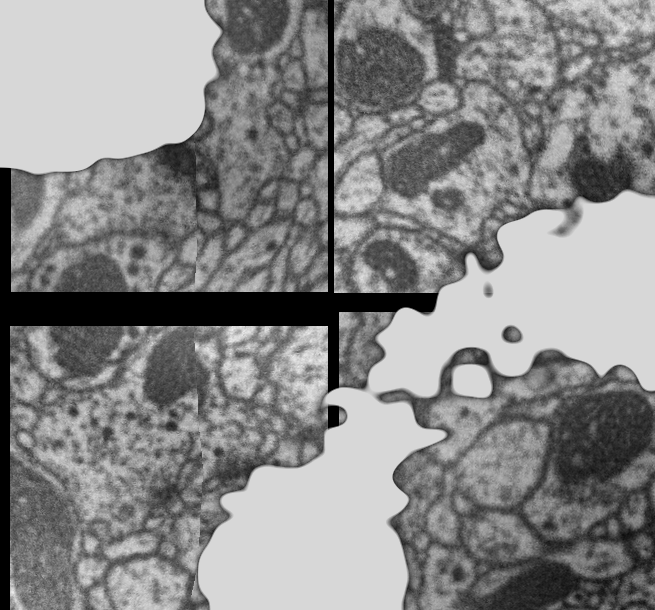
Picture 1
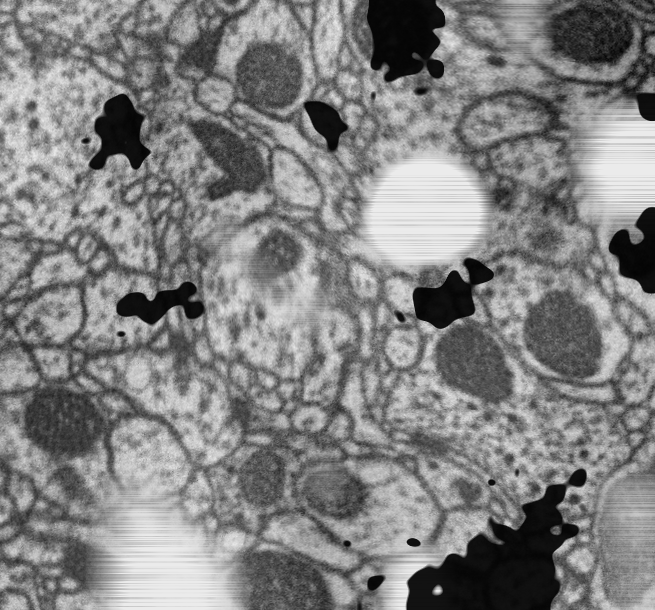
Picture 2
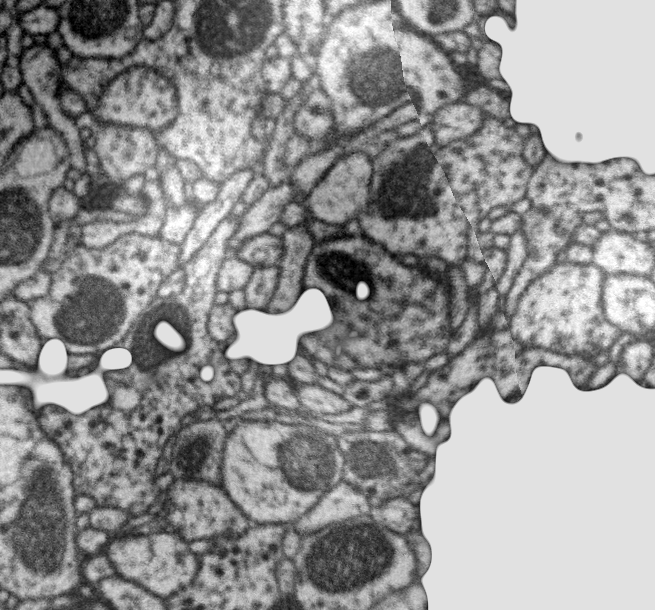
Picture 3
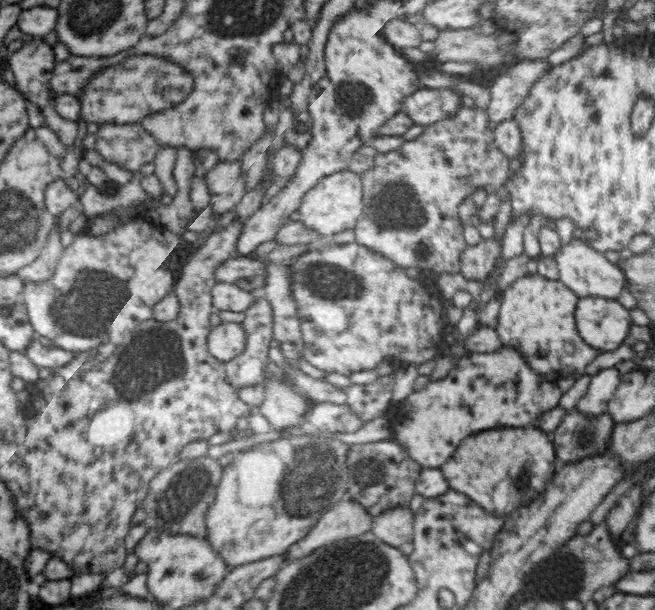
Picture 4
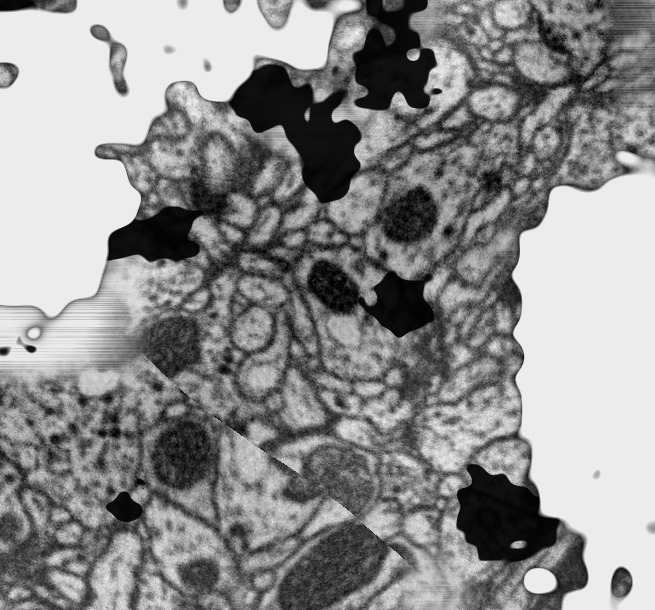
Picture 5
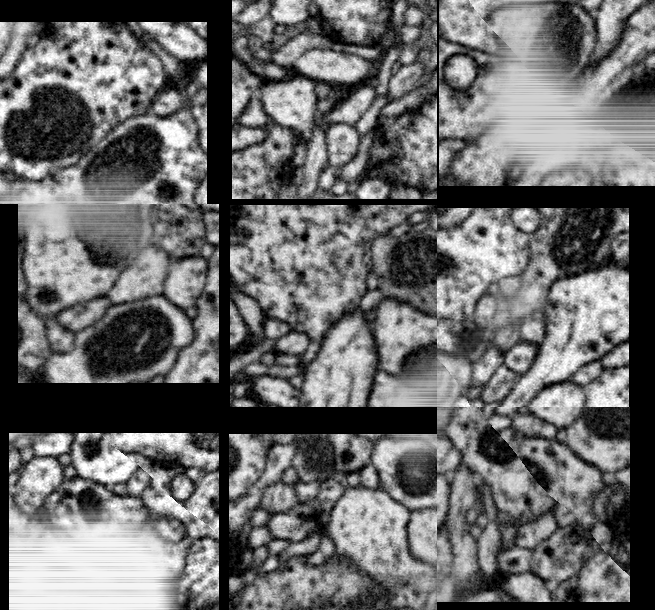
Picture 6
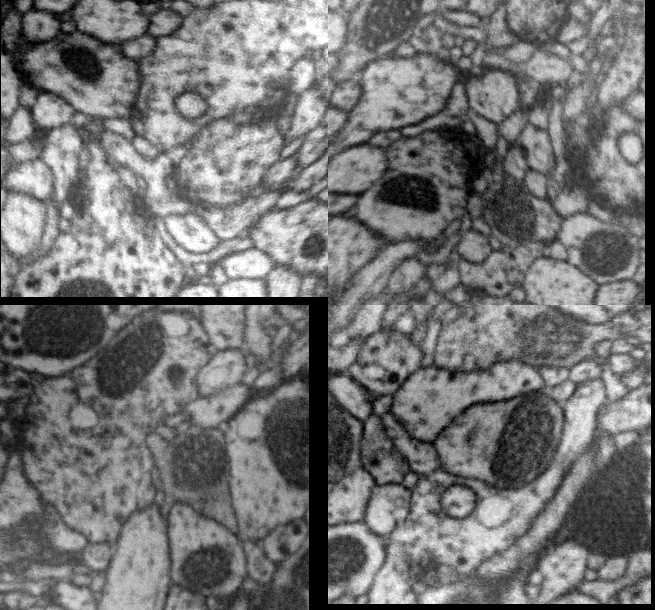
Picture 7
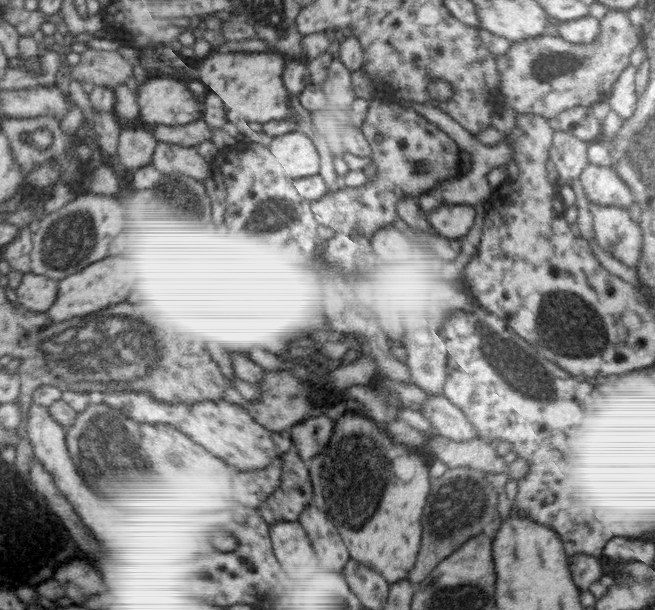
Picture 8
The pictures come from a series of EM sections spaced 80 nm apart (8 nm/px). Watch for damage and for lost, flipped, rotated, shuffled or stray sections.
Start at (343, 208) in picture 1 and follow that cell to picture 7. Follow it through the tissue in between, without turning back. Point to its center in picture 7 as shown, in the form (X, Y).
(355, 168)

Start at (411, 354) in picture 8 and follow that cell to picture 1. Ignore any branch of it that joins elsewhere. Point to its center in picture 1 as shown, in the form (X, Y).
(238, 374)

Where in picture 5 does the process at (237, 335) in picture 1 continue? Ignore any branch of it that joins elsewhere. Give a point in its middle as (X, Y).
(259, 290)

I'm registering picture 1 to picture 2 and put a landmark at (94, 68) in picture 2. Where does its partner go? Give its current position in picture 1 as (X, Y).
(585, 76)

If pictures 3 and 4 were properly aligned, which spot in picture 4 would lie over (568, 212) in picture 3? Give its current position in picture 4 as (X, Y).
(541, 222)

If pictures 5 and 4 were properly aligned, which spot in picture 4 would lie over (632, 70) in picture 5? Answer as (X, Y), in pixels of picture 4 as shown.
(599, 39)

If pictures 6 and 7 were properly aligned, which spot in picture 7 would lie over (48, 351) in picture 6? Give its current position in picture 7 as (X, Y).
(250, 579)

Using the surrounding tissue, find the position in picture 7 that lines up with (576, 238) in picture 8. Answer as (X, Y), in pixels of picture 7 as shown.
(65, 231)

